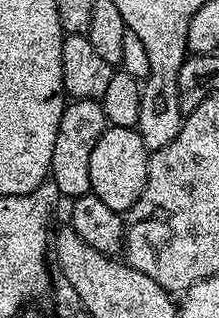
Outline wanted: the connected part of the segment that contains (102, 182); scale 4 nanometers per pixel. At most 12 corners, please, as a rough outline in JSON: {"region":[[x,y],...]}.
{"region":[[107,127],[92,150],[90,190],[127,213],[148,178],[134,128]]}

